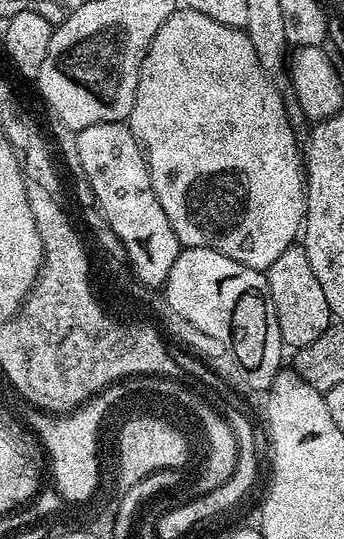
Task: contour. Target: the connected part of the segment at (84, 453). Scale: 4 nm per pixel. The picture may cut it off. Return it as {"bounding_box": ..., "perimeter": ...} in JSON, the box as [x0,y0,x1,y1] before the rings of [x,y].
{"bounding_box":[26,393,107,503],"perimeter":[[[106,393],[97,394],[76,410],[66,414],[28,409],[26,425],[38,439],[42,453],[47,453],[47,462],[51,465],[51,478],[55,481],[53,489],[64,503],[87,502],[91,493],[101,485],[101,479],[95,475],[95,453],[100,450],[95,442],[95,426],[99,425],[107,397]]]}

